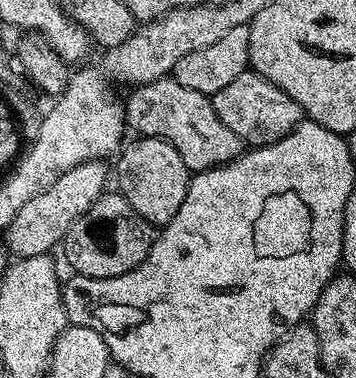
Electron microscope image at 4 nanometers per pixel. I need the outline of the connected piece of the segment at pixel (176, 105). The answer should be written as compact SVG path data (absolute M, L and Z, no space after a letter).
M171 77L156 79L153 83L141 83L133 86L128 95L128 104L122 110L127 126L136 130L135 134L149 139L161 139L174 149L178 149L178 157L189 169L189 172L205 171L223 163L236 159L246 145L225 123L218 113L214 113L211 98L194 89L186 89L186 85L178 85Z

